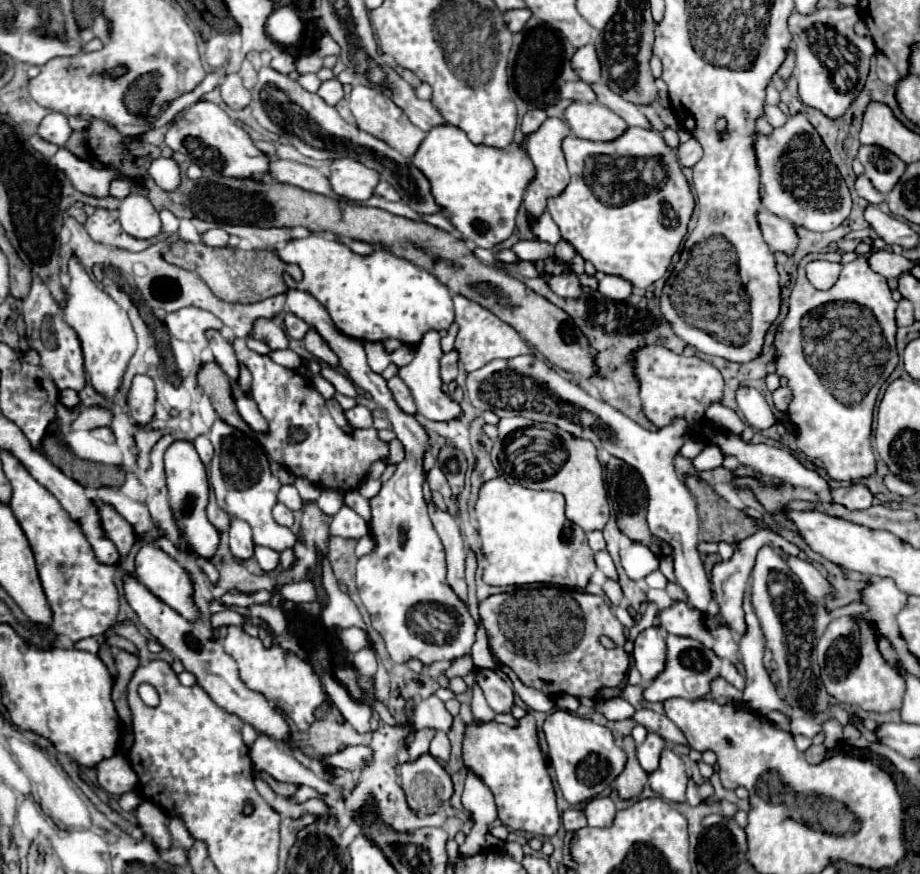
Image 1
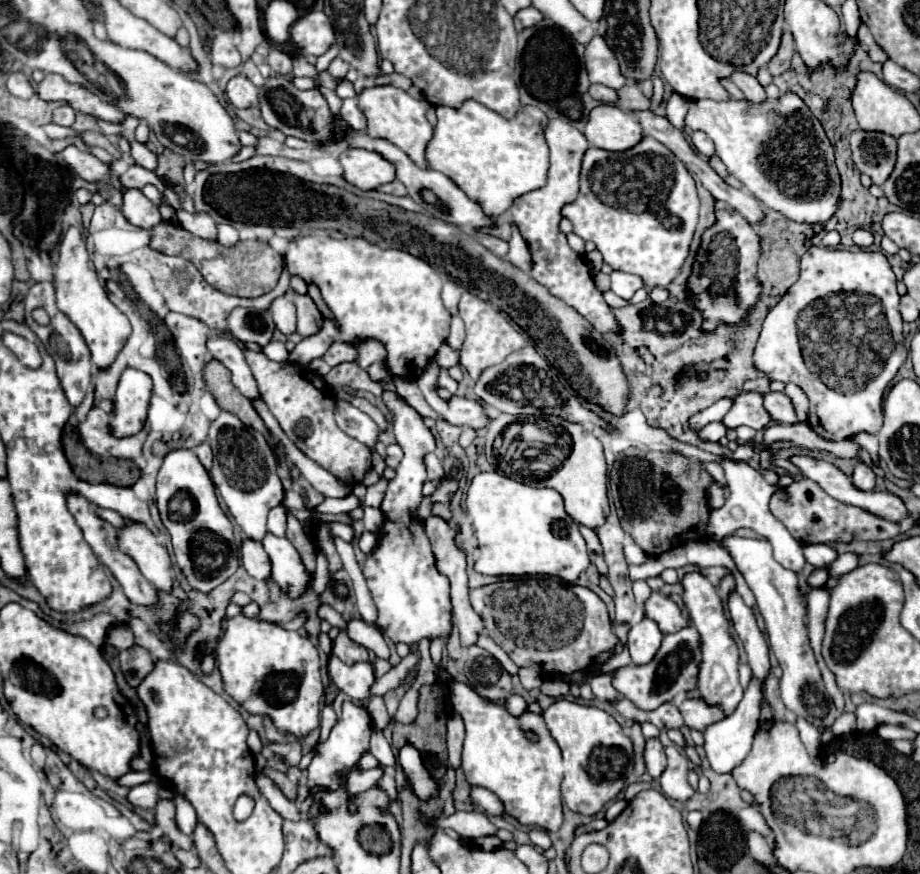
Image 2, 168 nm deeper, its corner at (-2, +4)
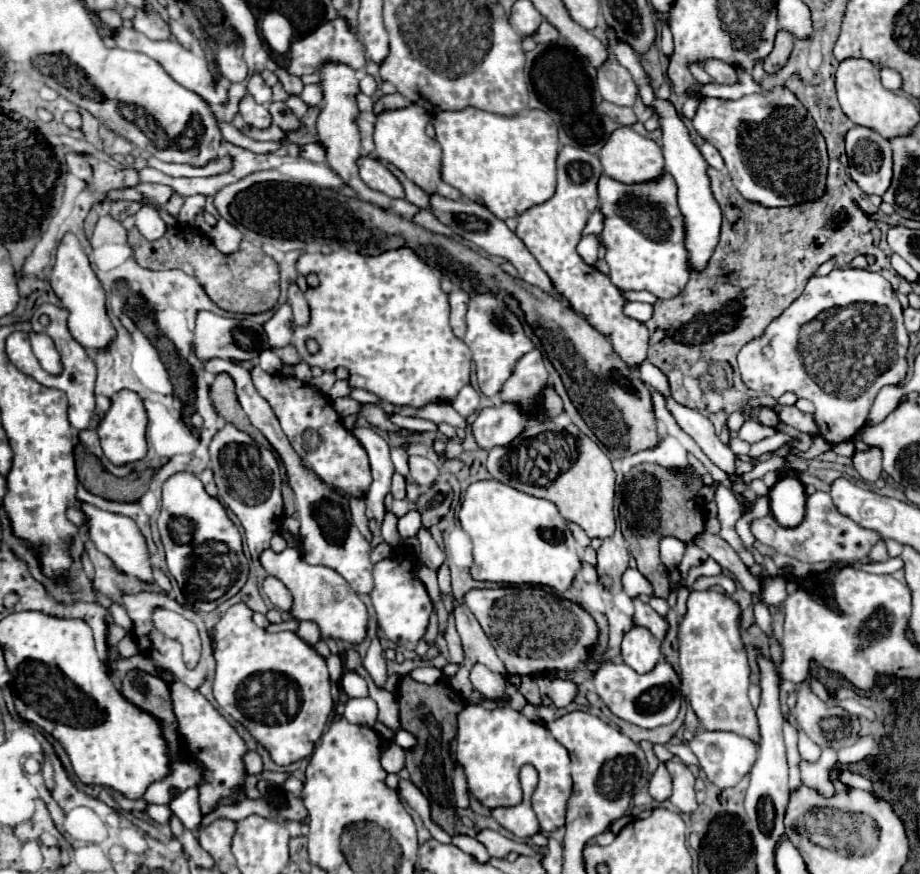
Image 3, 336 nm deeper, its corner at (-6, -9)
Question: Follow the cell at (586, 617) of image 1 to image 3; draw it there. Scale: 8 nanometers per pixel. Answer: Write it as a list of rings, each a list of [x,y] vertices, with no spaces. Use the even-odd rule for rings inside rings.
[[[502,586],[496,590],[474,588],[464,594],[464,604],[478,618],[494,650],[506,664],[506,670],[518,676],[524,676],[524,674],[534,676],[544,670],[574,670],[578,664],[582,664],[588,658],[588,648],[596,642],[596,636],[598,636],[596,622],[586,610],[582,610],[578,604],[570,600],[556,596],[552,590],[540,588],[540,586],[534,586],[534,588],[504,588]]]

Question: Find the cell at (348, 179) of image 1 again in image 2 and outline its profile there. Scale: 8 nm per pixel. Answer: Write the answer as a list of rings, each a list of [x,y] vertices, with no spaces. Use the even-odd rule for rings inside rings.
[[[348,149],[340,155],[340,165],[344,169],[342,177],[362,191],[372,191],[394,179],[394,165],[374,151]]]

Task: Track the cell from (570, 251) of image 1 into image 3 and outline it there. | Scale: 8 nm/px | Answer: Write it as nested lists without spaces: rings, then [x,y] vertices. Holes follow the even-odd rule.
[[[596,234],[584,236],[584,238],[580,240],[580,244],[578,244],[578,254],[584,258],[586,264],[590,264],[590,266],[596,264],[596,260],[598,260],[598,246],[600,246],[600,242],[598,242],[598,236],[596,236]]]

